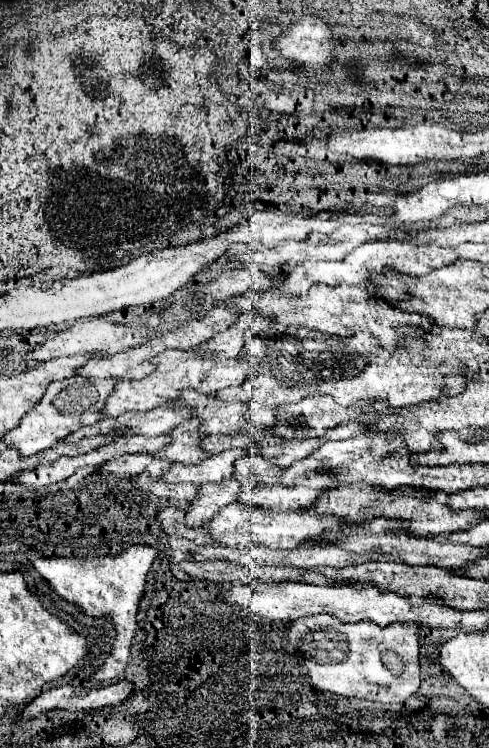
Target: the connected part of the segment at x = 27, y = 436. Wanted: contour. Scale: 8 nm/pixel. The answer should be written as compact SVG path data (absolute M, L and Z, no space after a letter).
M75 375L65 381L53 381L47 387L47 393L43 395L43 399L33 407L33 411L29 411L25 419L21 419L19 427L15 427L3 437L3 443L7 447L19 449L21 455L33 455L53 447L55 443L63 441L69 433L85 425L99 423L103 419L105 399L109 397L117 381L119 379L95 379L95 377L81 377L81 375Z

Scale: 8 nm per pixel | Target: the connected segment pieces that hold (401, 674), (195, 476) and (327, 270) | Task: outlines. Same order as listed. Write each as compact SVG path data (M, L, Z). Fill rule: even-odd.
M315 615L305 619L295 619L289 623L287 639L293 645L297 655L303 655L303 663L307 663L311 685L319 691L331 691L343 697L359 697L367 701L379 703L403 703L409 695L419 689L419 647L417 647L417 627L415 623L389 623L387 627L379 627L373 621L359 623L341 623L331 615ZM389 653L399 657L397 663L389 663Z
M234 448L225 450L225 453L213 455L203 459L201 463L195 465L185 465L185 463L175 463L165 475L163 481L167 483L221 483L223 479L229 479L235 469L235 461L242 457L242 449Z
M371 241L365 243L357 249L357 253L351 253L343 261L305 261L293 271L293 277L283 281L281 293L293 295L293 297L305 297L313 285L329 285L337 287L341 283L347 285L359 285L363 283L371 271L383 271L385 267L391 267L393 271L401 271L405 275L427 275L429 271L435 271L435 267L449 265L457 259L461 259L463 253L459 249L445 249L445 247L435 247L435 245L407 245L407 243L397 243L397 241Z

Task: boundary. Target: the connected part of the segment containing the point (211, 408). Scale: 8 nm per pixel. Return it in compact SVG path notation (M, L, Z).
M181 391L179 401L195 407L195 417L201 419L201 433L241 433L249 427L245 413L249 403L221 401L213 395L203 395L201 391Z

